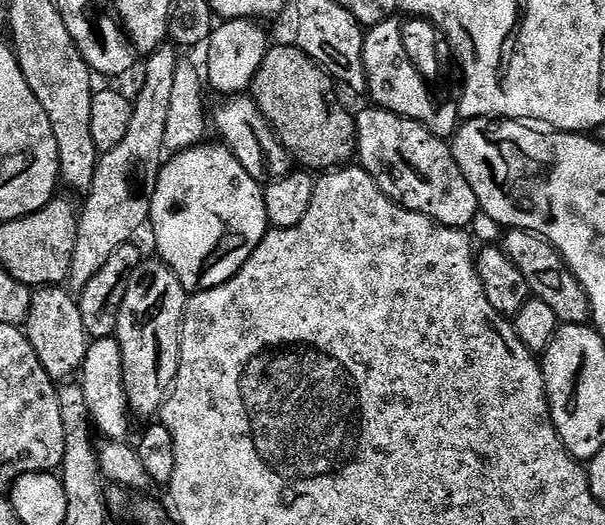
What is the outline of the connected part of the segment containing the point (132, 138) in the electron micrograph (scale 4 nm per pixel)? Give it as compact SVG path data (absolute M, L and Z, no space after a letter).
M166 42L148 53L145 85L137 100L135 96L131 126L125 137L112 145L106 156L104 153L98 159L93 187L84 197L85 205L80 205L77 217L74 255L79 264L93 264L95 268L103 266L117 247L126 243L141 223L144 225L148 221L149 201L153 198L153 187L163 167L161 152L166 151L163 134L167 126L167 110L171 106L171 86L179 63L179 55L172 46L172 43Z

